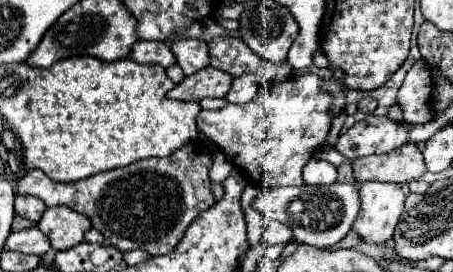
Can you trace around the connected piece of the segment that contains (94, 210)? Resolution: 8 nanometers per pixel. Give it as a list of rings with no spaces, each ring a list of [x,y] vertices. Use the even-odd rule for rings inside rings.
[[[190,141],[170,157],[142,159],[128,167],[104,171],[76,183],[54,183],[44,171],[34,169],[18,181],[16,191],[34,195],[48,207],[68,205],[90,217],[94,229],[118,249],[144,249],[150,255],[166,255],[180,243],[188,225],[214,205],[212,183],[208,179],[210,167],[212,153],[202,143]]]

